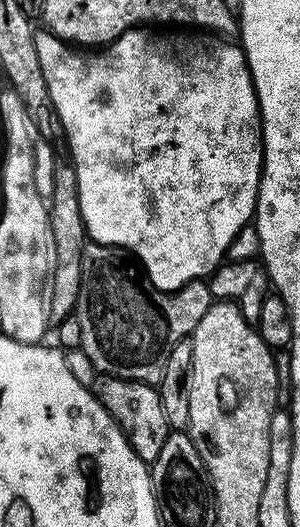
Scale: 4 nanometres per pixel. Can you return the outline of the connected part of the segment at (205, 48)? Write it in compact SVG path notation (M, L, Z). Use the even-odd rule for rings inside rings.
M139 26L130 29L119 38L113 41L109 46L103 47L101 50L94 50L91 56L85 56L85 51L79 50L77 47L71 46L55 36L49 30L35 31L34 41L36 42L36 58L40 58L40 70L46 79L47 90L50 92L51 100L54 103L54 110L58 112L61 120L61 130L64 133L65 143L70 143L70 156L74 166L74 173L78 179L78 189L80 190L80 210L82 217L86 223L87 237L96 244L109 244L115 248L123 249L133 254L140 261L141 267L144 269L147 278L156 285L162 292L176 292L188 282L200 280L209 277L219 264L223 263L224 257L230 251L230 244L236 238L236 234L240 234L242 228L247 227L251 223L252 217L256 212L258 203L258 181L262 175L262 134L260 131L260 113L258 111L258 96L254 92L254 83L250 77L250 67L246 65L246 56L242 52L241 47L237 43L225 44L224 41L218 40L222 38L206 38L210 40L185 40L182 36L157 36L154 30L147 30L145 27Z

